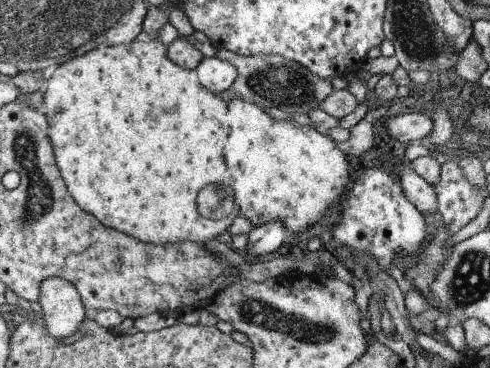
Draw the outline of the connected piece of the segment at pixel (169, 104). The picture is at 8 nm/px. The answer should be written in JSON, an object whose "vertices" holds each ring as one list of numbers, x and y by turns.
{"vertices":[[144,35,137,37,135,40,130,41,127,44,119,44,119,45,103,45,99,47,95,47,95,49,91,49,87,51,87,53,83,53,83,55,79,55,79,57,75,57,73,59,69,59,69,61,65,61,65,63,61,63,61,65,58,65,56,68,49,71,49,76,46,78,46,83,43,86,43,89,41,90,41,103,42,103,42,112,45,116,45,119,47,120,48,125,48,138,51,144,51,149,53,152,53,157,55,160,55,165,57,166,57,169,59,170,61,179,63,180,63,183,65,184,65,187,68,191,68,194,71,195,71,199,83,209,83,211,86,211,87,213,93,215,99,223,102,223,105,225,105,227,109,227,111,229,115,229,115,231,121,231,123,235,129,235,129,237,133,237,133,239,137,239,137,241,141,241,141,243,151,243,151,245,163,245,163,243,177,243,177,241,191,241,191,242,197,242,200,244,205,244,206,241,209,241,211,239,215,239,215,237,219,237,223,231,228,230,229,225,231,225,231,222,235,217,237,216,237,206,233,204,233,197,228,192,228,186,230,183,230,175,227,171,227,166,225,165,225,161,223,161,223,152,221,149,223,149,224,142,226,141,226,135,228,134,228,129,226,128,227,124,227,105,225,102,217,96,217,94,213,95,208,89,205,89,203,87,198,79,197,79,197,73,195,73,194,69,187,69,183,67,179,67,178,65,175,65,173,61,167,57,167,46,163,45,161,41,153,40,153,39,146,39]]}

